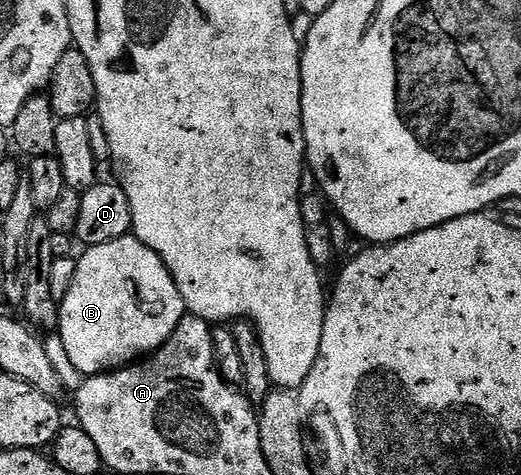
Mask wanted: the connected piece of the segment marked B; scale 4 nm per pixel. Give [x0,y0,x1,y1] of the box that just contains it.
[56,235,187,377]

